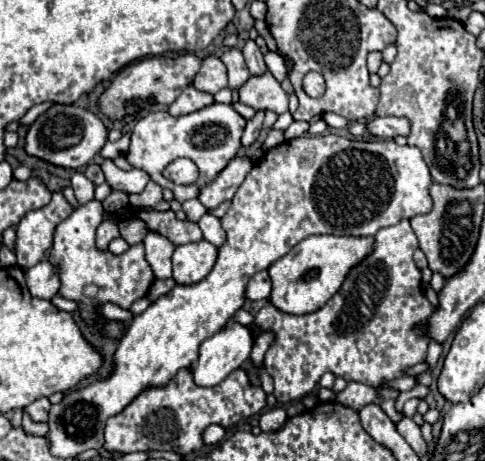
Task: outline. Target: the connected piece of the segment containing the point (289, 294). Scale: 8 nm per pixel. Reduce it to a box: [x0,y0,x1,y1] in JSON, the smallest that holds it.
[268,236,374,314]

